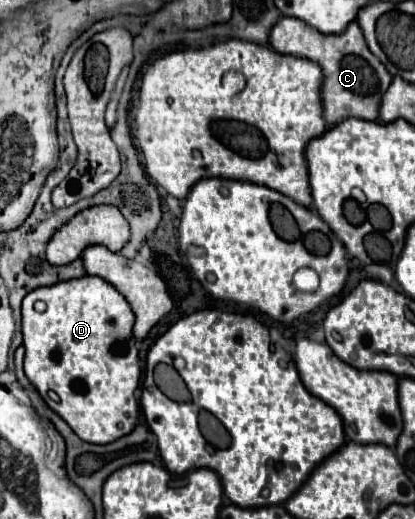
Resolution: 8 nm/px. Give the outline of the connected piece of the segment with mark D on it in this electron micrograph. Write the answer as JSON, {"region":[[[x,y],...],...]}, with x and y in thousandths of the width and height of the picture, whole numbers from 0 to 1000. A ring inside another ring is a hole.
{"region":[[[190,534],[147,541],[123,553],[75,561],[55,576],[55,665],[60,665],[60,719],[94,750],[108,776],[147,800],[161,819],[210,854],[258,857],[296,838],[311,838],[335,807],[335,773],[325,753],[335,746],[340,707],[330,665],[320,657],[325,603],[301,572],[243,534]],[[104,580],[108,599],[84,599],[84,584]],[[118,753],[142,761],[142,776],[118,765]]]}

